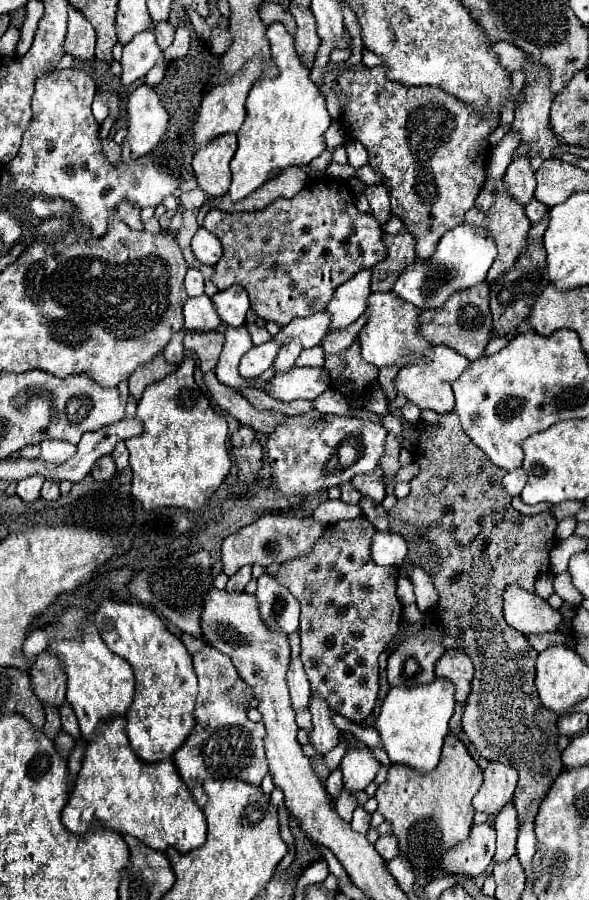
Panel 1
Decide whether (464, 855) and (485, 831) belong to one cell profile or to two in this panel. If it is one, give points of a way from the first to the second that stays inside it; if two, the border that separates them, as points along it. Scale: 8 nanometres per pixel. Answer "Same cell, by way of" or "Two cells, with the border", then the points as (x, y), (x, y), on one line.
Same cell, by way of (479, 845)

